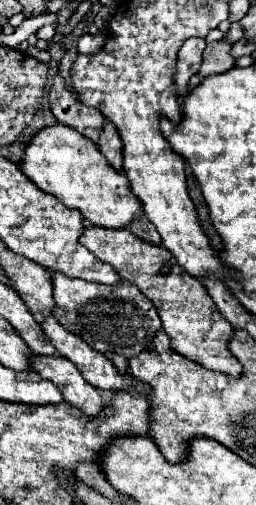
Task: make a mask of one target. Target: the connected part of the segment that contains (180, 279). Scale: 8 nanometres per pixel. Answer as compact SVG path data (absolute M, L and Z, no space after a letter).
M87 225L83 229L79 243L85 245L97 259L113 265L121 279L127 279L139 287L139 291L155 305L163 323L163 331L169 335L171 347L179 355L191 361L199 361L213 371L223 371L227 375L239 377L239 361L227 349L233 327L227 319L221 317L217 305L213 303L201 281L197 277L191 277L175 261L175 257L167 253L167 249L135 237L129 229L105 229L95 225Z

